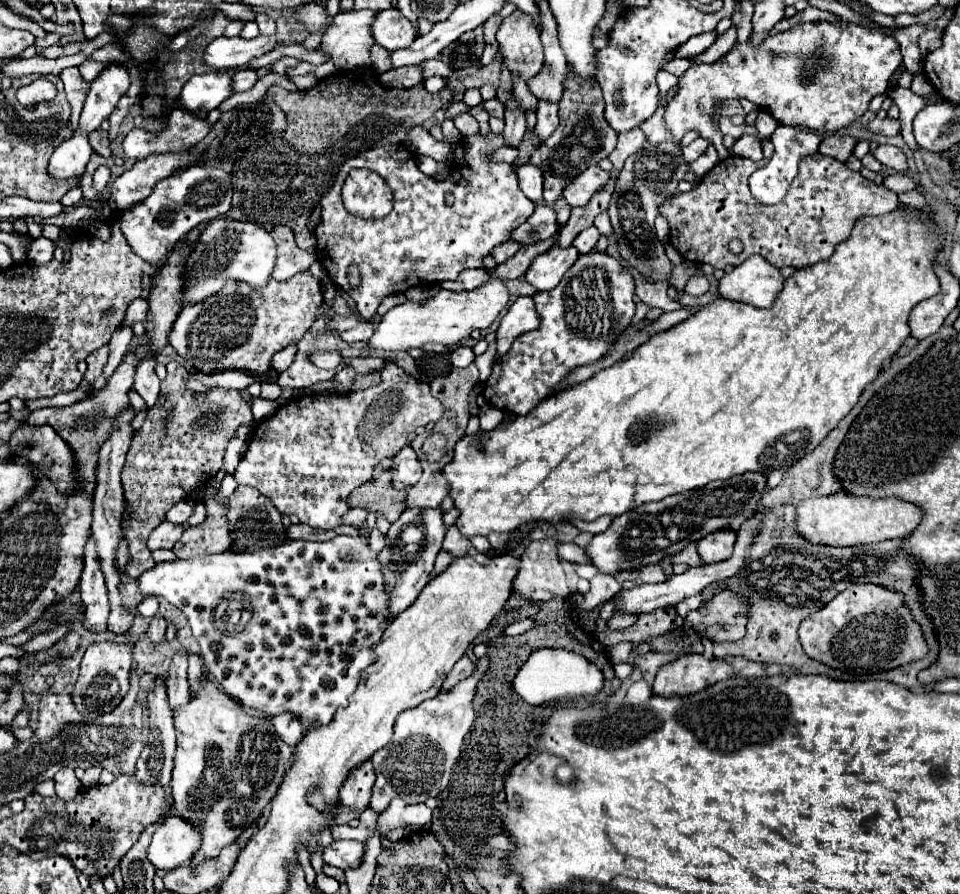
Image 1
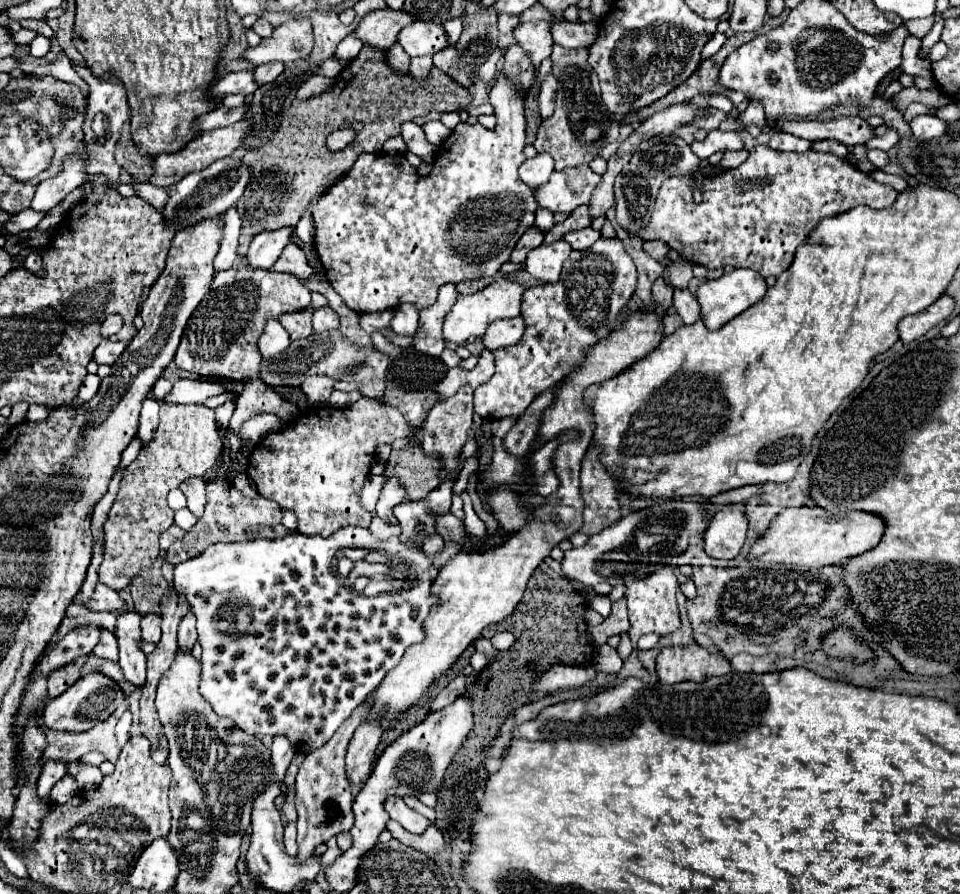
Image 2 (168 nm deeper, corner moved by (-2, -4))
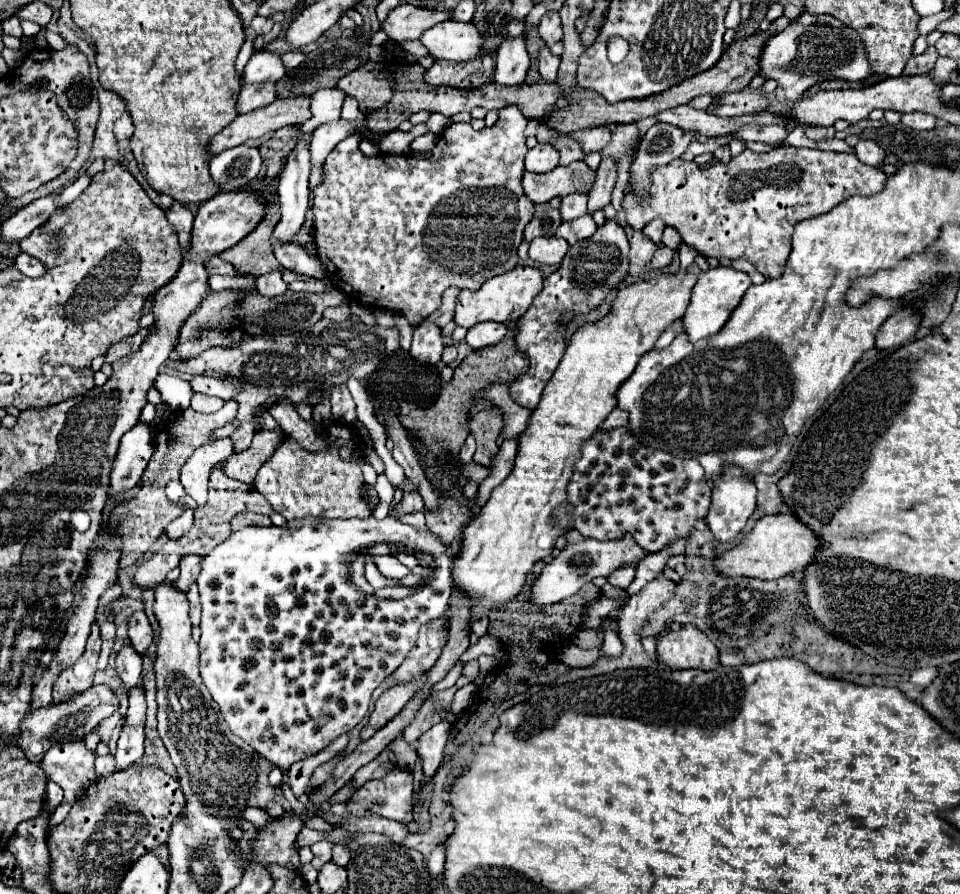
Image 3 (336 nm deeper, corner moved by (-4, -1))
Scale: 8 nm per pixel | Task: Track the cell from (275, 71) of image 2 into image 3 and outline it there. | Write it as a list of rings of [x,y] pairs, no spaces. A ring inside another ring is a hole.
[[[294,49],[294,51],[284,53],[284,55],[282,55],[282,59],[284,59],[284,65],[286,65],[288,69],[294,69],[294,67],[298,67],[298,65],[306,59],[306,53],[304,53],[304,51]]]

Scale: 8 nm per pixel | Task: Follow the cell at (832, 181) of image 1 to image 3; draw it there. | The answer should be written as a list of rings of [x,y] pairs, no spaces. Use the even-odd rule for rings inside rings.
[[[776,147],[768,153],[754,153],[750,149],[732,157],[728,165],[720,161],[712,161],[704,167],[694,161],[676,159],[668,165],[654,167],[650,171],[650,193],[648,199],[636,199],[634,191],[626,191],[622,199],[622,207],[626,211],[626,219],[634,229],[642,229],[650,219],[662,219],[666,225],[674,227],[682,241],[694,247],[704,257],[714,259],[738,259],[744,257],[766,277],[776,279],[782,275],[786,259],[790,255],[792,231],[794,225],[814,217],[828,213],[838,203],[852,195],[872,195],[882,191],[886,175],[876,169],[860,163],[854,153],[832,153],[818,149],[796,149],[796,147]]]

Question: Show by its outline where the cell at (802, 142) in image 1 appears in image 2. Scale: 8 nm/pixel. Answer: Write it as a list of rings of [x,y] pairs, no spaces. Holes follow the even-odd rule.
[[[774,132],[768,146],[774,150],[784,150],[784,152],[806,152],[812,148],[812,142],[788,132]]]

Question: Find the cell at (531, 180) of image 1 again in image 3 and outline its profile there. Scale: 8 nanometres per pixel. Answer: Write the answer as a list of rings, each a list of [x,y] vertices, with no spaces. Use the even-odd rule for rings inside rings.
[[[538,143],[526,153],[526,169],[532,173],[552,171],[558,165],[558,149],[552,143]]]

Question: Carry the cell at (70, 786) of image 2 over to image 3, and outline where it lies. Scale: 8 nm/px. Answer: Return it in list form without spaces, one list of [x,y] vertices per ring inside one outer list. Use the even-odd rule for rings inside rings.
[[[48,781],[48,787],[46,787],[46,801],[44,801],[44,807],[46,807],[48,811],[52,811],[52,809],[56,809],[56,807],[58,807],[60,803],[62,803],[62,791],[60,791],[60,787],[56,787],[56,783]]]

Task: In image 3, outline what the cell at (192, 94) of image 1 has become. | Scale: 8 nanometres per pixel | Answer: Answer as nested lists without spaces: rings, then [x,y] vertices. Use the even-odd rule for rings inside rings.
[[[260,51],[254,53],[248,65],[244,67],[244,83],[276,83],[284,77],[286,67],[278,53]]]

